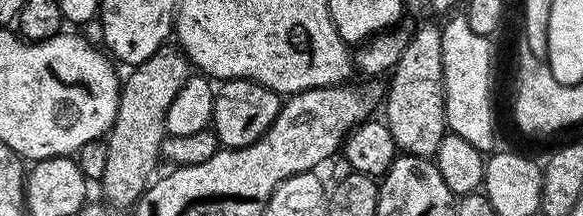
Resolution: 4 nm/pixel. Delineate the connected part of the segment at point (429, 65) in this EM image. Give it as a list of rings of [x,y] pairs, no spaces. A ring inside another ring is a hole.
[[[425,22],[410,33],[407,48],[403,48],[403,56],[393,65],[389,80],[389,95],[383,98],[383,122],[394,137],[398,151],[416,158],[432,159],[447,133],[443,48],[438,23]]]

